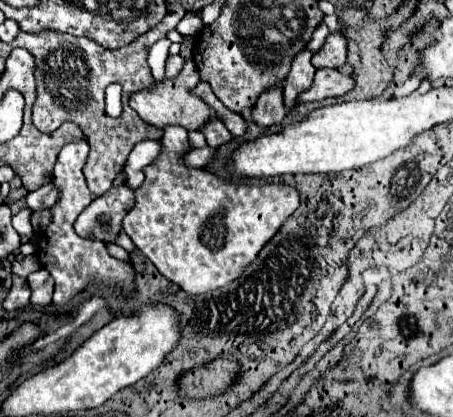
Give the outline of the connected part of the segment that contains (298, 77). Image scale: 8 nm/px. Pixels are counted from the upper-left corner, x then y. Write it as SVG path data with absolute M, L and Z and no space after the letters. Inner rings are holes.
M304 49L292 61L290 75L288 75L286 83L284 83L284 103L286 103L288 109L292 109L298 103L300 93L304 93L306 89L312 87L316 69L312 67L310 59L312 59L312 53L308 49Z

